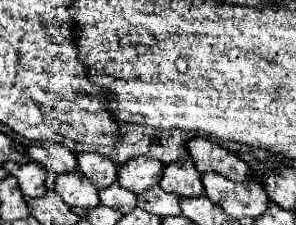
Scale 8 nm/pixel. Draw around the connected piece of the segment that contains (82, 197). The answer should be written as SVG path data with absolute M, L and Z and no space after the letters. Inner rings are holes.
M71 171L71 173L61 173L55 175L55 187L53 187L67 205L71 207L83 207L83 209L91 209L95 205L99 205L99 193L95 189L95 185L81 177L79 171Z

